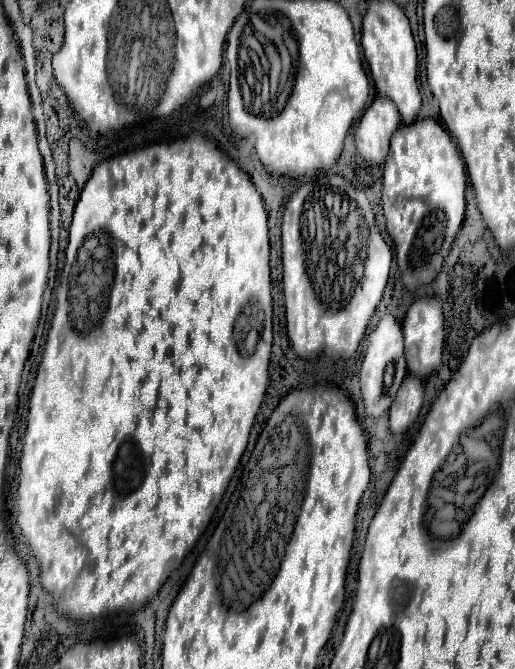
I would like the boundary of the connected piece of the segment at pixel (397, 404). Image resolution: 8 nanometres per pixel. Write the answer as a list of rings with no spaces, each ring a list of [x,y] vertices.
[[[406,376],[390,408],[390,432],[392,434],[406,432],[414,424],[422,408],[422,400],[424,400],[422,380],[416,380],[416,376]]]

